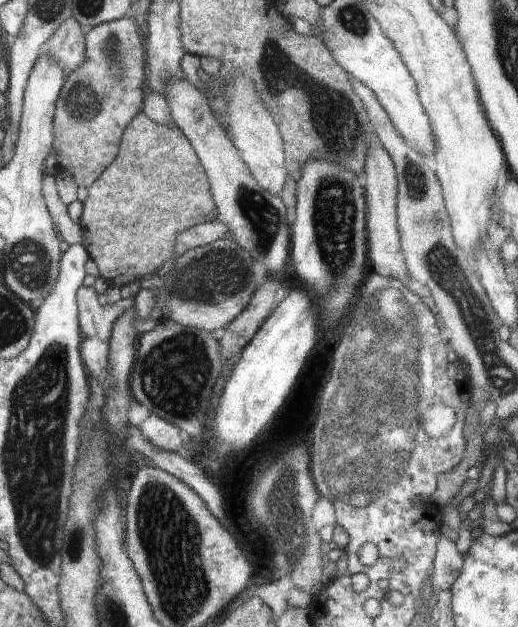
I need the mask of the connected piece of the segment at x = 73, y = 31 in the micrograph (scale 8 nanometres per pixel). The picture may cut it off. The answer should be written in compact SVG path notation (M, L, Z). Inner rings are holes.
M72 16L67 18L56 34L45 44L44 55L58 59L66 74L84 64L85 31Z

